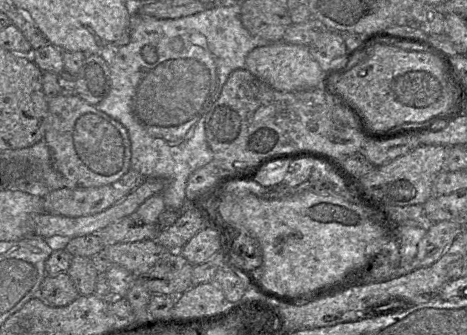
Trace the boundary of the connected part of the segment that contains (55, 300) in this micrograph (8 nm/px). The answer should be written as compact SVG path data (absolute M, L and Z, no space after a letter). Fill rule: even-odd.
M67 272L44 278L40 286L39 297L53 307L64 307L75 299L79 293Z

